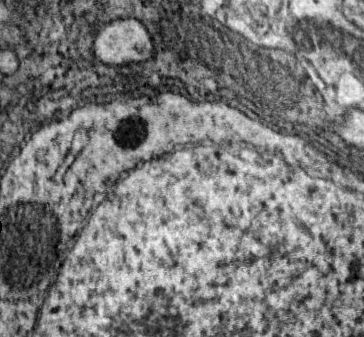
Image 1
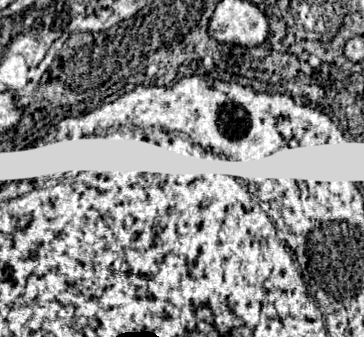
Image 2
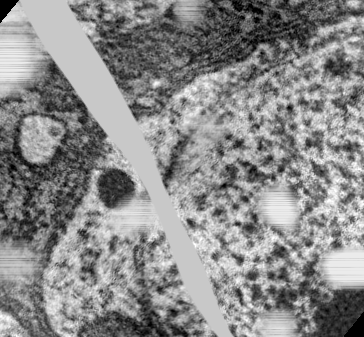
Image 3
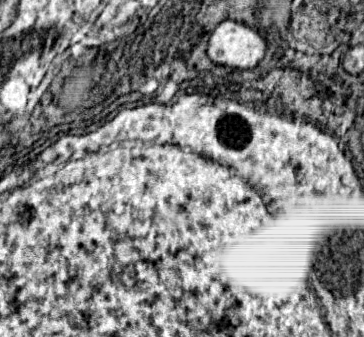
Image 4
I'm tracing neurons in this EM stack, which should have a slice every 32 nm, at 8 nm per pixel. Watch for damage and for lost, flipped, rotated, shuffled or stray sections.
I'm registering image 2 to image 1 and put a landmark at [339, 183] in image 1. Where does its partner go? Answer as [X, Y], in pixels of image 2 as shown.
[24, 193]

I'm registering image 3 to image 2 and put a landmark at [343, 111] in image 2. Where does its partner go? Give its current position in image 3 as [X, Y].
[24, 280]

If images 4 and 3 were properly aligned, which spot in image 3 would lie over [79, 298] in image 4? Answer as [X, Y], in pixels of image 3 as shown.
[360, 165]

